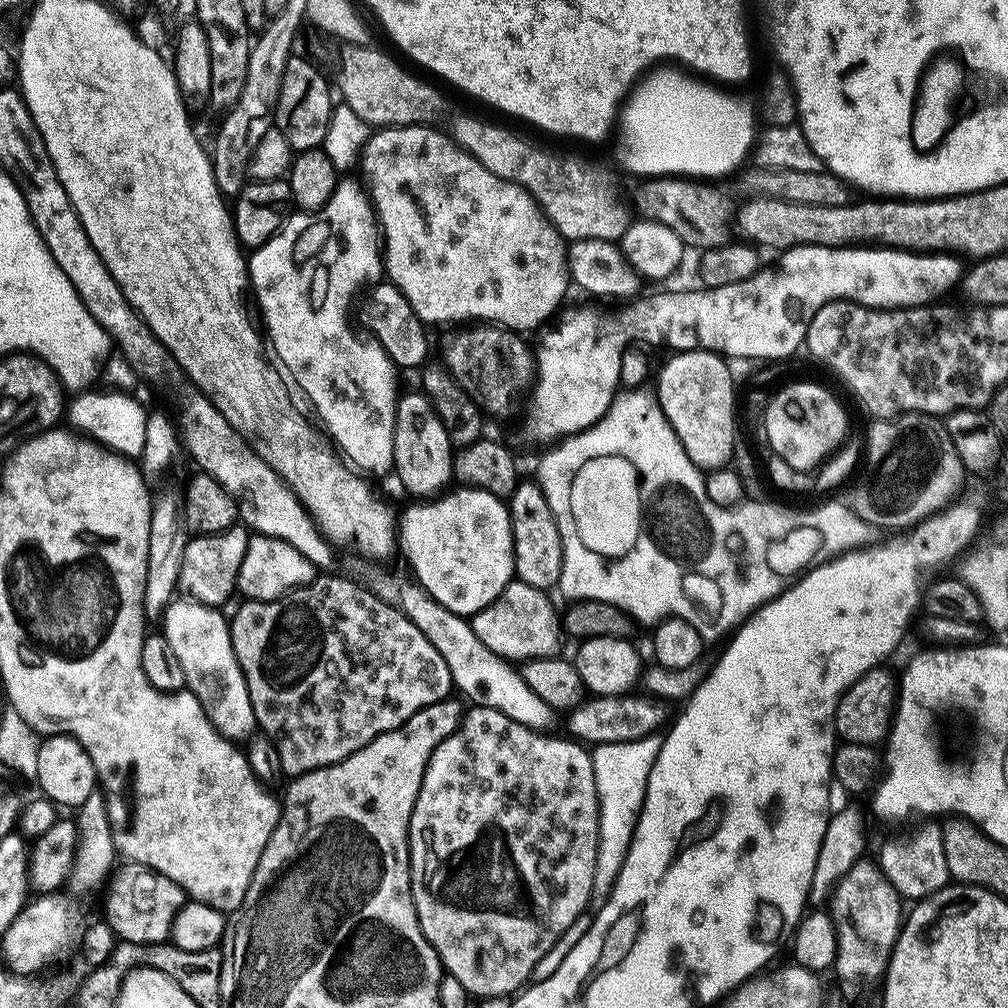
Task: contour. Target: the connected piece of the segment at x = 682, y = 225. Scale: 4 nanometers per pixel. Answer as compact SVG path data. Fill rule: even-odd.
M658 176L648 178L636 192L637 213L649 220L662 222L670 226L674 234L683 240L685 245L692 245L701 250L716 248L729 239L728 227L734 224L734 206L732 200L720 188L711 188L711 183L701 182L696 178L678 176Z

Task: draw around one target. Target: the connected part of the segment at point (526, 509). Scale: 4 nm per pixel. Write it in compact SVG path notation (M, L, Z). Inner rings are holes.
M535 482L517 483L507 505L512 520L512 552L516 556L515 579L535 588L555 589L562 574L562 538L544 491Z

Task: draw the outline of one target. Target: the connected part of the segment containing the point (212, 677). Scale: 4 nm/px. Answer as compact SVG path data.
M191 598L183 599L173 599L165 608L162 634L170 642L170 650L174 650L178 657L178 666L182 666L187 691L196 695L202 710L224 737L233 742L247 741L253 735L251 732L257 731L258 725L250 702L248 683L232 649L229 617L223 616L219 607L200 604Z

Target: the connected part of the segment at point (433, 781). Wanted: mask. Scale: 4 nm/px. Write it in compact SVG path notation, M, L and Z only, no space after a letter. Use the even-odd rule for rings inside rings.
M475 706L469 707L469 709L469 712L467 709L467 711L463 713L460 725L454 730L454 734L450 734L450 738L443 740L434 750L434 754L430 758L430 762L424 771L422 786L418 790L418 798L414 802L414 810L412 811L410 826L408 827L408 865L412 867L412 901L414 902L416 913L420 919L422 934L426 934L430 946L434 946L434 950L440 956L440 962L445 973L456 978L458 982L465 987L469 997L510 996L511 994L519 993L521 989L532 980L532 971L534 970L534 966L538 966L539 960L542 959L542 954L546 954L546 950L550 950L550 946L554 946L554 942L558 942L558 938L562 938L564 931L567 930L579 916L585 915L586 909L589 907L592 898L592 887L594 886L596 851L598 850L598 842L600 841L600 797L596 794L592 754L583 743L577 742L572 738L559 740L556 736L548 736L552 734L536 732L533 728L527 728L518 722L514 722L514 718L506 718L506 714L502 714L498 710L477 708Z

